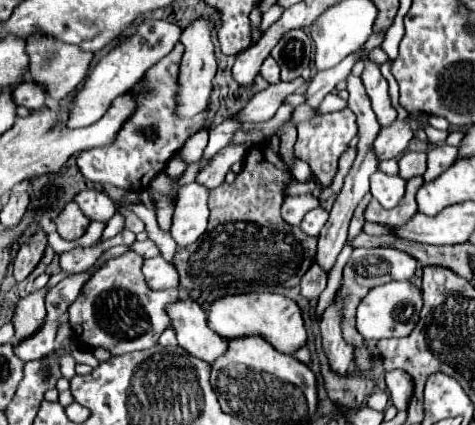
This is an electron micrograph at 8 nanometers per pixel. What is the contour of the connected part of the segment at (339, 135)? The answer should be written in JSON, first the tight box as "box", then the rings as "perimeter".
{"box":[295,108,357,186],"perimeter":[[[343,108],[339,112],[331,112],[331,114],[323,114],[323,116],[315,116],[313,120],[297,124],[295,154],[297,154],[297,158],[305,160],[311,166],[313,174],[317,176],[317,180],[323,186],[329,186],[331,178],[337,172],[337,160],[347,150],[347,144],[355,134],[357,134],[355,114],[349,108]]]}

